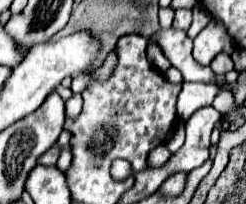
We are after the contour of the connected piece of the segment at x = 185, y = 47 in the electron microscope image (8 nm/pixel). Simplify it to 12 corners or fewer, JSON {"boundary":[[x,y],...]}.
{"boundary":[[159,29],[151,35],[185,81],[211,83],[211,67],[191,57],[185,31]]}

